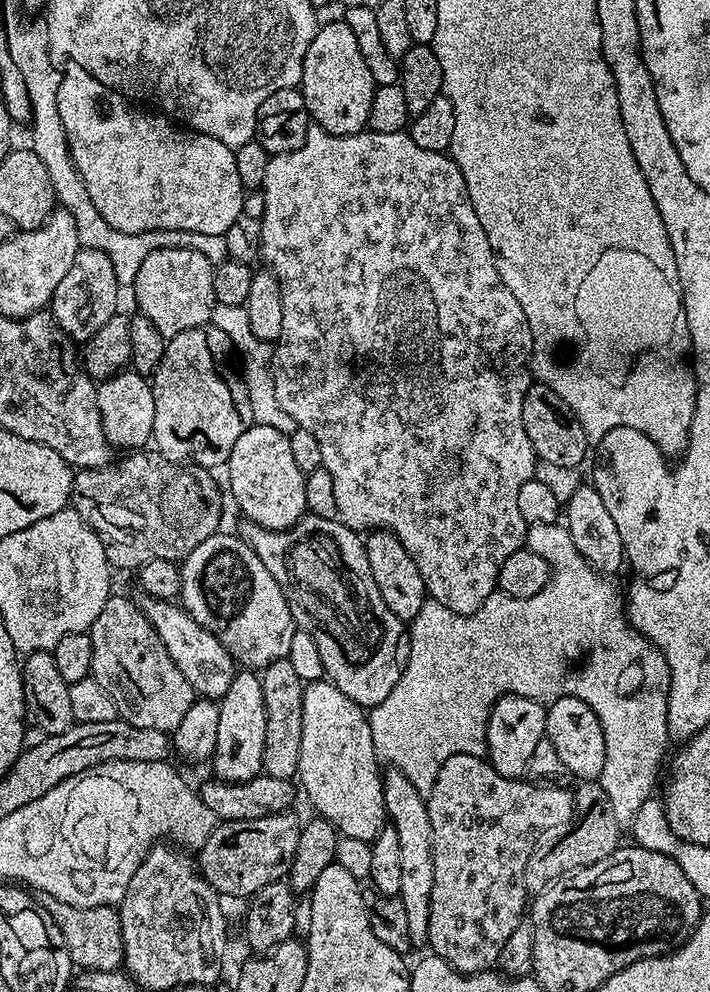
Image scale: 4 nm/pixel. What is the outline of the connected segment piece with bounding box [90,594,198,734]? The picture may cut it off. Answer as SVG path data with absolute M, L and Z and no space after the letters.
M113 594L109 596L106 606L102 606L102 614L94 618L90 629L92 645L94 646L94 662L92 663L92 677L114 698L119 719L130 722L146 730L162 730L171 733L182 722L186 710L198 699L196 691L186 682L182 670L174 666L174 658L163 645L162 638L156 633L156 628L146 618L146 614L134 599L127 600L124 596Z

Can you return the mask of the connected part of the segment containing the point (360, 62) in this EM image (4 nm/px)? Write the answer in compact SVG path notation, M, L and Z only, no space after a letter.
M336 18L329 24L321 23L317 27L314 38L306 50L306 58L302 66L302 78L298 87L308 107L311 123L315 127L326 130L335 136L358 134L368 128L370 102L378 85L374 82L374 78L370 78L370 70L366 67L362 53L358 50L358 41L354 39L354 30L350 30L350 26L343 18Z

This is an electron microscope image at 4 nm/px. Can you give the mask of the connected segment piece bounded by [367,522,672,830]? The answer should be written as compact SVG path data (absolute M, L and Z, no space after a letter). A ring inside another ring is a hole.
M563 523L529 524L526 544L534 554L546 558L552 571L550 582L538 590L534 598L493 594L486 598L475 616L457 616L454 610L430 598L422 610L418 610L418 618L410 621L406 632L406 659L398 682L386 702L367 713L376 755L385 765L401 772L410 786L426 798L430 790L434 790L434 778L438 778L438 770L446 758L454 754L485 755L488 715L500 696L511 694L528 702L548 702L557 696L582 698L582 702L598 714L606 738L606 763L598 783L606 790L610 806L614 806L618 826L622 830L631 829L642 802L653 797L652 787L664 758L664 747L670 744L668 687L672 679L668 663L644 633L628 621L626 596L621 585L619 588L611 575L589 566ZM583 656L584 664L568 672L568 663Z

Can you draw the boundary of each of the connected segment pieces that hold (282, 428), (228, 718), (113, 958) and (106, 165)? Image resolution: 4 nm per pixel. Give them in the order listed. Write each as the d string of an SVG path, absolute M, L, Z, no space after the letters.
M216 303L210 322L214 326L226 330L233 349L237 353L240 351L238 368L242 373L246 394L250 394L250 414L253 424L274 426L274 430L279 432L292 433L297 428L294 418L290 418L290 414L286 414L286 410L282 410L274 391L274 378L272 377L273 345L262 338L254 338L254 332L250 330L250 318L246 318L246 310L243 306L222 306Z
M237 671L230 690L218 702L218 742L210 761L215 779L231 784L245 784L264 771L262 746L266 746L266 706L262 698L260 677L255 671Z
M45 892L39 893L38 899L41 906L50 914L50 918L54 918L62 934L62 942L66 942L66 950L77 969L89 972L114 972L123 965L124 947L120 913L113 905L85 908L70 906L66 902L58 902L58 898Z
M69 63L58 89L58 113L73 164L86 184L98 213L115 230L126 234L144 231L196 231L225 235L244 216L246 189L238 178L233 149L201 132L193 132L163 114L151 116L114 89L94 78L82 66Z

